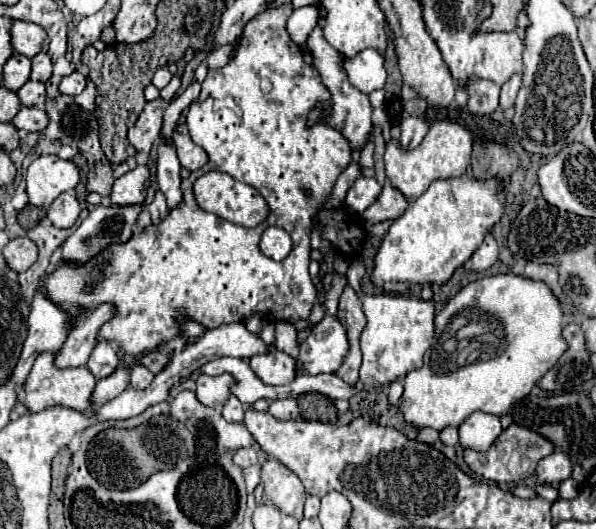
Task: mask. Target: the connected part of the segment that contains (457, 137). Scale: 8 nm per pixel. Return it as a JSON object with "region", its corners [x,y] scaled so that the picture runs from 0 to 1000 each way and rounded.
{"region":[[[728,229],[711,267],[698,282],[674,282],[668,263],[654,263],[648,274],[644,304],[648,304],[648,335],[654,346],[678,365],[685,380],[698,380],[728,338],[772,335],[782,327],[792,289],[792,259],[789,251],[758,229]]]}

